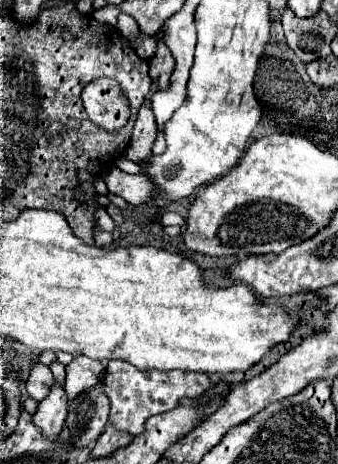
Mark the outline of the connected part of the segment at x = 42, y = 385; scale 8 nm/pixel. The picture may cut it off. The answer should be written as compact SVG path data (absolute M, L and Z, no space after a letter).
M35 363L33 367L31 367L31 373L29 373L29 379L27 379L27 393L33 397L33 399L37 399L37 401L41 401L43 397L47 397L47 391L49 391L49 387L55 383L55 379L53 379L53 373L51 373L51 369L47 367L47 365L43 365L43 363Z

